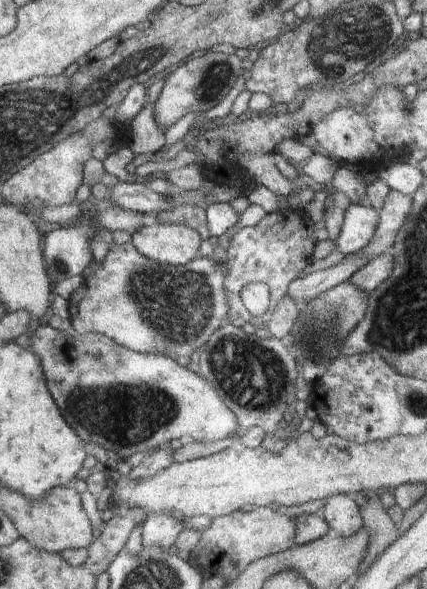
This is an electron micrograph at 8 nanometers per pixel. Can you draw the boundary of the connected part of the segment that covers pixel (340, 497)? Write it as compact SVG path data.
M331 494L320 512L332 534L350 537L362 530L360 510L349 494Z

